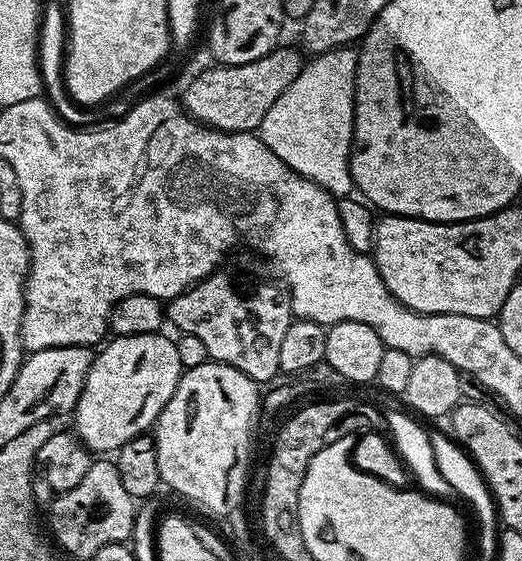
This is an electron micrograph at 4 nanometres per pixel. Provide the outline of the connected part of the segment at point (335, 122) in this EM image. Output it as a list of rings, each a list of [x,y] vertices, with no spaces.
[[[344,46],[310,59],[304,63],[301,74],[289,82],[289,90],[269,106],[269,114],[265,114],[257,135],[298,176],[317,182],[331,196],[347,198],[353,192],[351,143],[359,53],[354,47]]]

